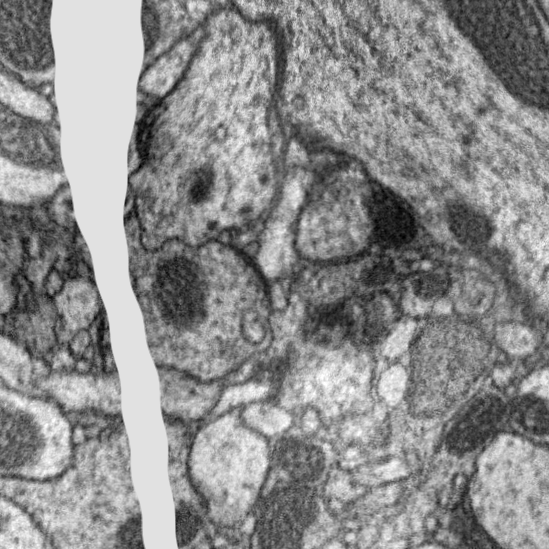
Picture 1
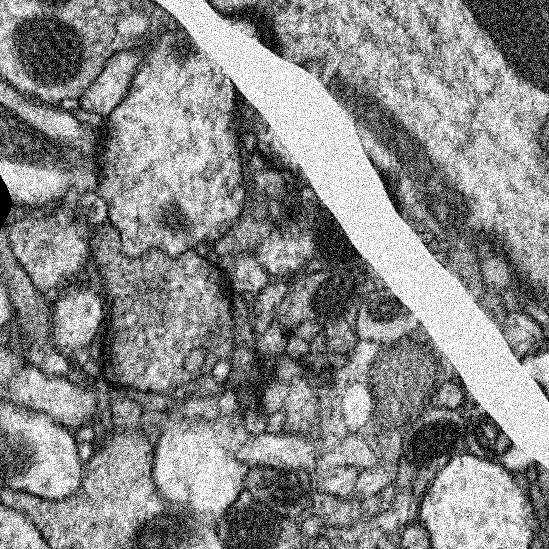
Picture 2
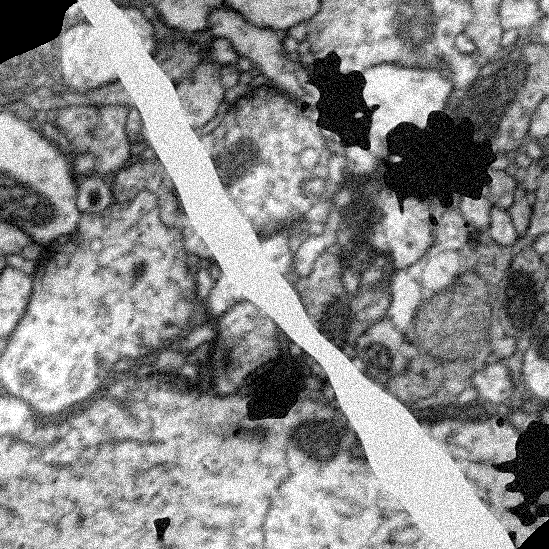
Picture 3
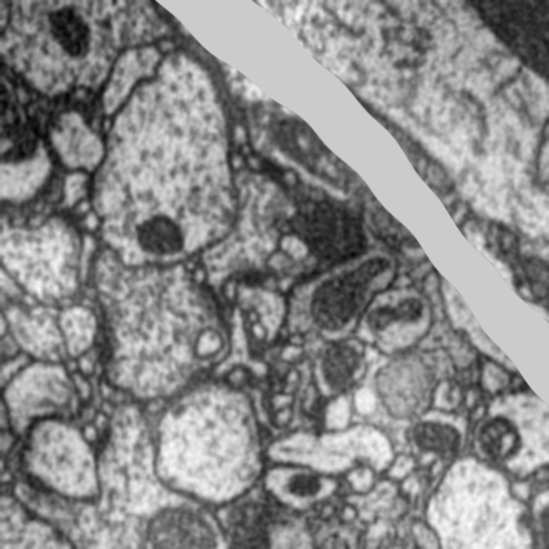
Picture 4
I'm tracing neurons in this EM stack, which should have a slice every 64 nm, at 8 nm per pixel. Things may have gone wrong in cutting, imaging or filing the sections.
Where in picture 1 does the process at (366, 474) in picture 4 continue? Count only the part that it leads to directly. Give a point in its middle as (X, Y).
(350, 458)

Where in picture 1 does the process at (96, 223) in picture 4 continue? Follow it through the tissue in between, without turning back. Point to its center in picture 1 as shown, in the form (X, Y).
(66, 211)

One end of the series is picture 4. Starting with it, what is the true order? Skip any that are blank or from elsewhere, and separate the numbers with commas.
4, 2, 3, 1

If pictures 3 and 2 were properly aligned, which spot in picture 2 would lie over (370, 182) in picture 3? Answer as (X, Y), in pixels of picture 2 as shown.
(246, 398)

